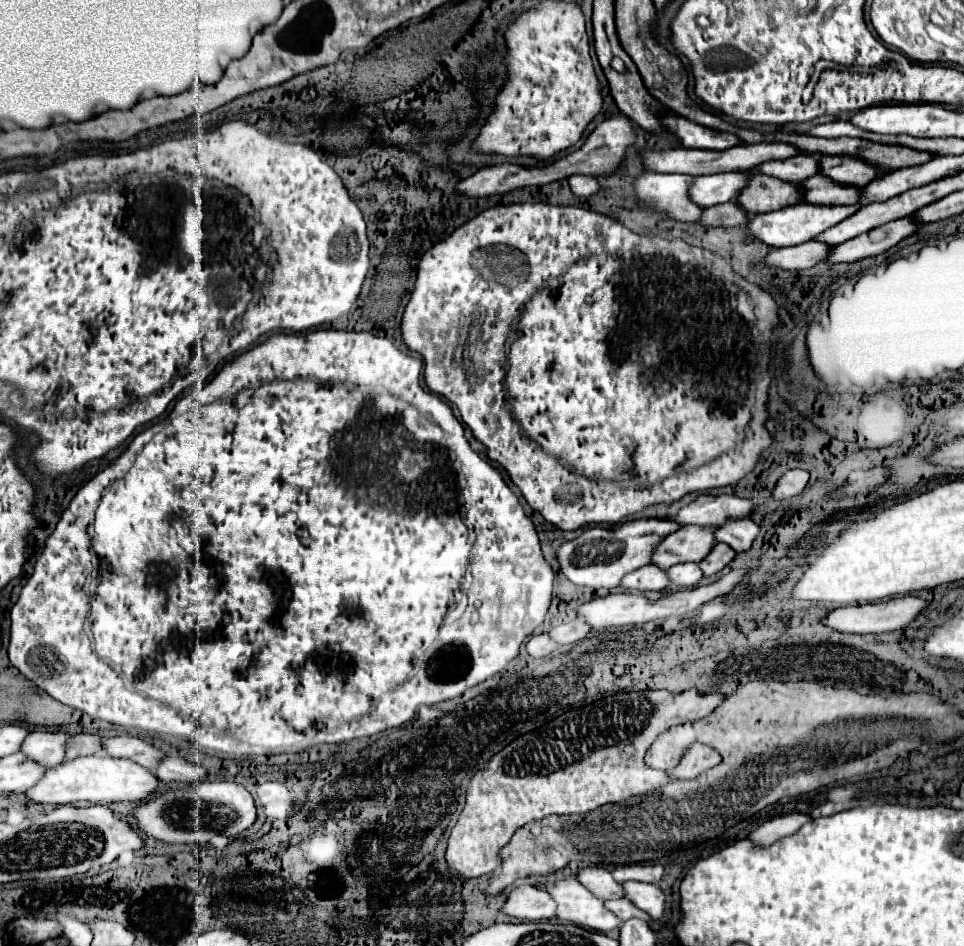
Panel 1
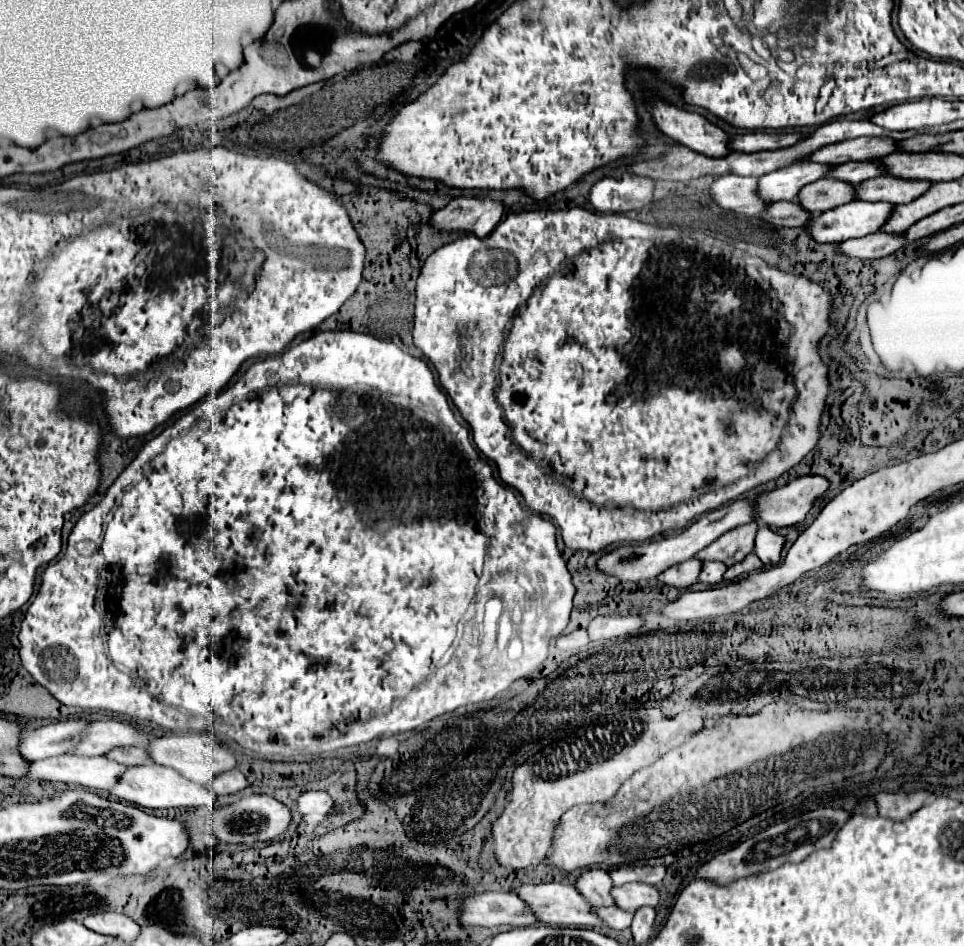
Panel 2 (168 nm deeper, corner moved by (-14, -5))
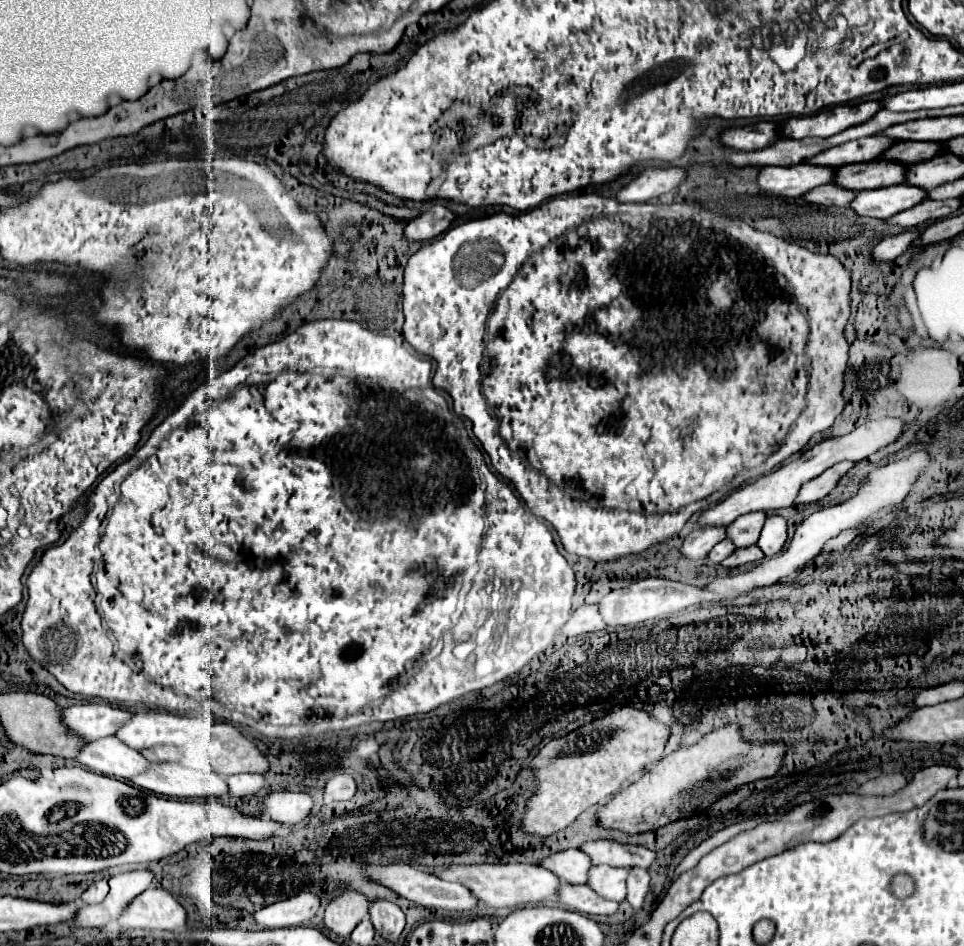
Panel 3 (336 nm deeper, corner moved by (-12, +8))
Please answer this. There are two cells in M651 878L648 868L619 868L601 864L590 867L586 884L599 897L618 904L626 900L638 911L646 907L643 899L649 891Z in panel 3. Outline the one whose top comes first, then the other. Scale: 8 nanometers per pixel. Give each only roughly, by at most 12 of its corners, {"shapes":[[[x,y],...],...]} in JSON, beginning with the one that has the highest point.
{"shapes":[[[590,867],[586,884],[599,897],[626,900],[628,868]],[[629,867],[626,901],[634,910],[646,907],[648,868]]]}

